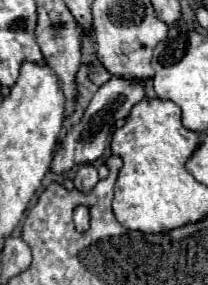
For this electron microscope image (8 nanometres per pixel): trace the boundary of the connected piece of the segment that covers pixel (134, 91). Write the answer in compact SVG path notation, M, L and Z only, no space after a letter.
M112 77L110 81L106 81L104 85L100 85L100 89L96 91L94 99L90 101L88 109L84 111L84 117L78 125L74 125L74 129L66 135L64 143L60 145L58 153L52 159L52 171L54 173L64 173L68 169L72 169L74 165L84 165L84 163L94 163L106 149L106 141L110 131L114 129L114 119L126 119L126 115L130 113L130 109L144 99L144 81L142 79L126 79L126 77Z

